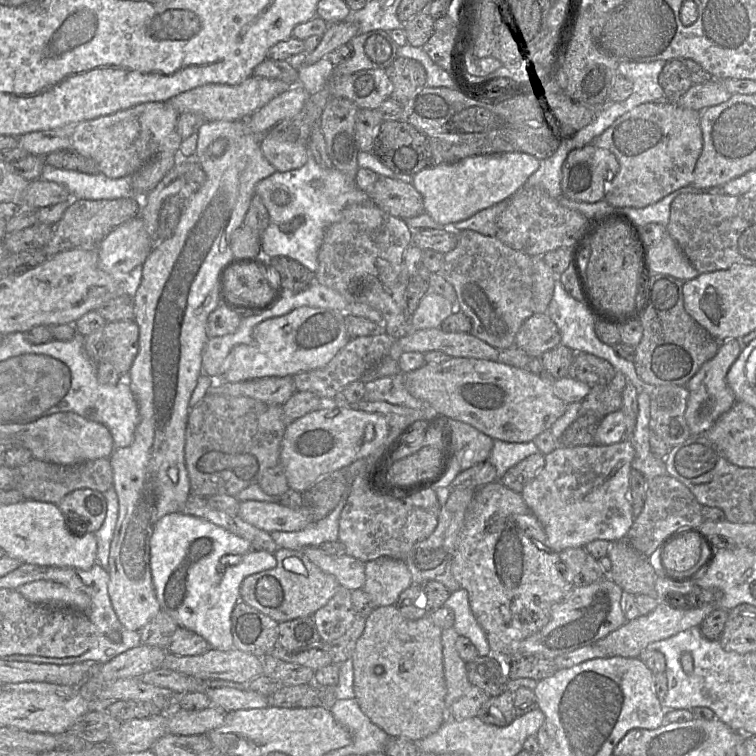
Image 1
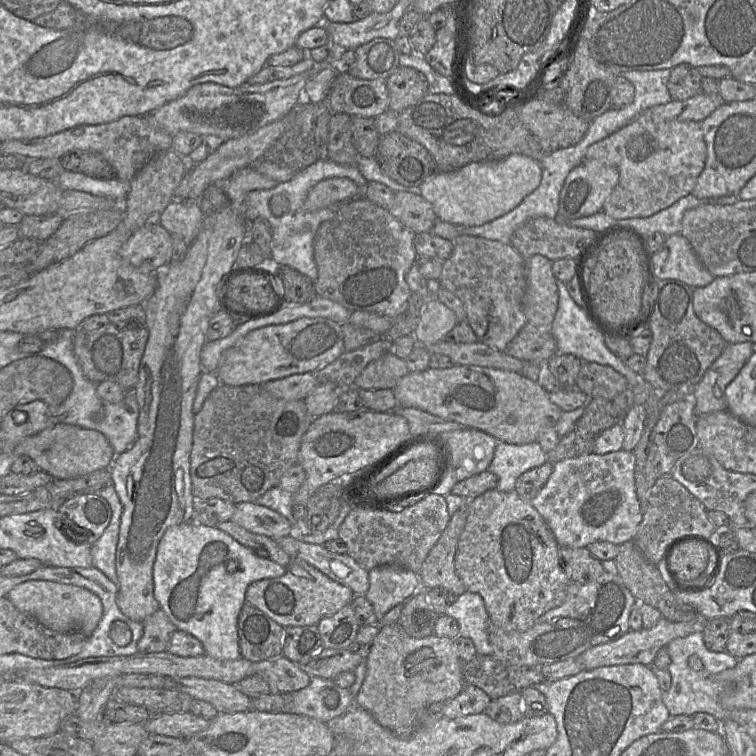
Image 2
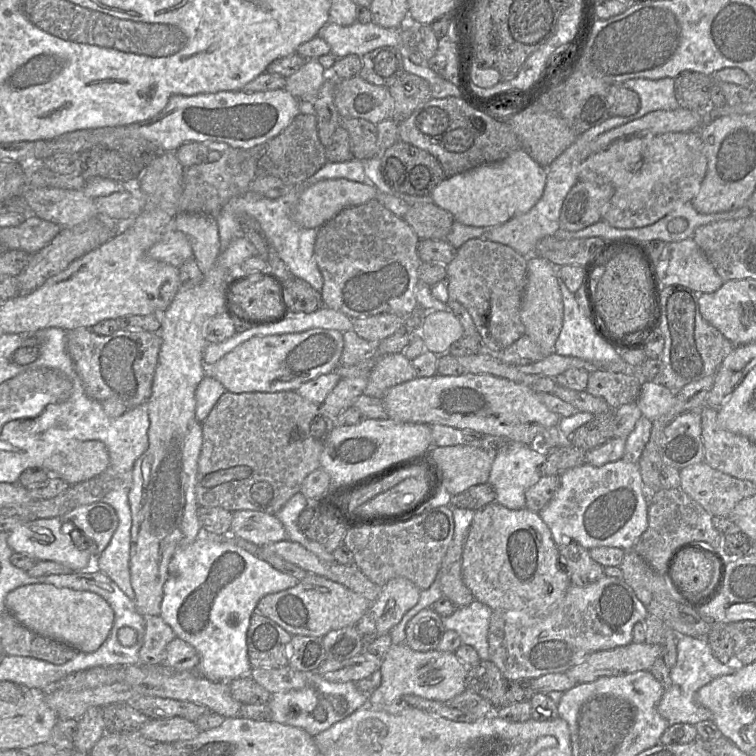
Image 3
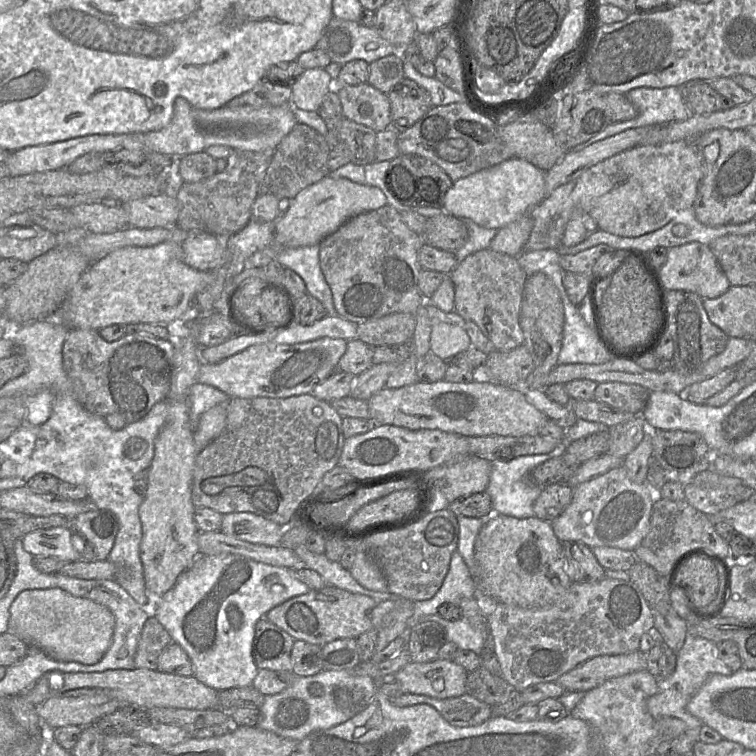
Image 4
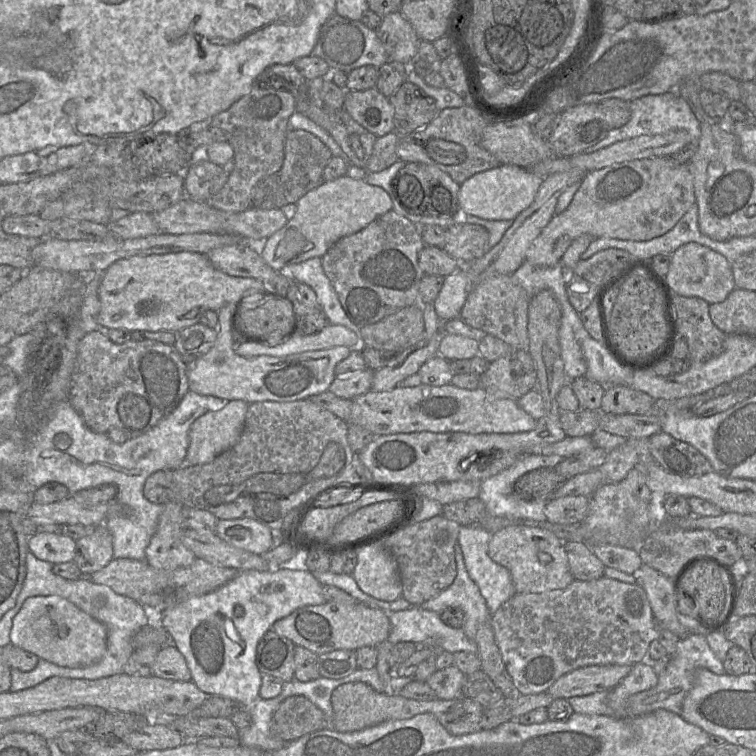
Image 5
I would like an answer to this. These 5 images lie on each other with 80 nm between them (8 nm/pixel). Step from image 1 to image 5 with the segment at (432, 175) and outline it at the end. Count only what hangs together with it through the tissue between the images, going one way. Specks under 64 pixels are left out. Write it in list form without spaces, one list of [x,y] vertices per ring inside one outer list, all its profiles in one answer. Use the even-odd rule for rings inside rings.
[[[510,164],[475,174],[460,184],[458,202],[466,214],[488,221],[513,221],[535,200],[543,183],[541,177],[533,174],[529,167]]]

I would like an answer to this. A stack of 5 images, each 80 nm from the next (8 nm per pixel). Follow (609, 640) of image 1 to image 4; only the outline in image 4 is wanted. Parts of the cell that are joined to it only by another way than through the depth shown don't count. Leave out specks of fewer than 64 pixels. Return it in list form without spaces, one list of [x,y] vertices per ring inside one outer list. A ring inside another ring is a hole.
[[[646,653],[603,655],[587,660],[560,676],[556,681],[565,692],[584,694],[604,682],[648,668]]]

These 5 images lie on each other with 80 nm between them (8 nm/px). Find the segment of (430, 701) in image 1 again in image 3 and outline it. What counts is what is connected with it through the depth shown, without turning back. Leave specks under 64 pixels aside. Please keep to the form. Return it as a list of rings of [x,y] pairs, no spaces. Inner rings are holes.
[[[393,644],[380,667],[381,683],[368,696],[368,706],[373,709],[397,713],[410,707],[403,702],[406,695],[415,695],[427,700],[445,702],[466,690],[467,667],[460,662],[455,653],[442,652],[438,649],[418,652],[407,644]]]

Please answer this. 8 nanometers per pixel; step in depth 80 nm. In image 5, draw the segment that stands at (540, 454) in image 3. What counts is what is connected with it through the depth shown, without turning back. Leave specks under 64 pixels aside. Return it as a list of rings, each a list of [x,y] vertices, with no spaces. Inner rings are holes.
[[[524,455],[511,466],[501,470],[495,475],[483,480],[480,486],[478,498],[484,503],[489,516],[503,517],[515,520],[532,520],[539,523],[546,522],[544,507],[547,499],[524,499],[515,495],[514,485],[523,475],[542,468],[555,468],[563,461],[559,455]]]

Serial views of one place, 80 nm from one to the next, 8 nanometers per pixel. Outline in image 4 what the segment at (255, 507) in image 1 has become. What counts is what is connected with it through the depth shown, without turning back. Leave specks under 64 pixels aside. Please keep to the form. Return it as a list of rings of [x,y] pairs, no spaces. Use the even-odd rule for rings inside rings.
[[[250,512],[223,515],[221,532],[253,544],[280,545],[283,527]]]

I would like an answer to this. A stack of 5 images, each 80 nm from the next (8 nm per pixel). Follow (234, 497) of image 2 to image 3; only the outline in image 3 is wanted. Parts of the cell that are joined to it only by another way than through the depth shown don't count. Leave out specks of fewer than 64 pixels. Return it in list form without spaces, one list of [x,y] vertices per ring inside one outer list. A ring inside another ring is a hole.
[[[226,391],[201,423],[203,444],[197,466],[196,498],[199,506],[221,507],[230,512],[255,510],[275,515],[298,493],[305,478],[318,469],[325,442],[338,426],[337,416],[324,410],[296,391]]]

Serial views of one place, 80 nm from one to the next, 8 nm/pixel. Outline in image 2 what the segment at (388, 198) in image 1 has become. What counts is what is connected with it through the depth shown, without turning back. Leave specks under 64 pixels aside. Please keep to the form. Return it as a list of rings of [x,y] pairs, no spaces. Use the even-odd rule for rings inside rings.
[[[411,191],[394,192],[394,201],[388,211],[415,234],[431,232],[438,219],[432,205]]]

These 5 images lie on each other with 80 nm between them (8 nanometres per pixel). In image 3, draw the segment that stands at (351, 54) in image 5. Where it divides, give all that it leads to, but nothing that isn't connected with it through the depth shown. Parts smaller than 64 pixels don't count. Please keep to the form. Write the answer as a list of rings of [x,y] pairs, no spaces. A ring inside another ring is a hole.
[[[328,21],[320,29],[318,36],[328,43],[330,53],[336,59],[350,54],[362,57],[383,46],[402,48],[399,29],[384,28],[372,21],[365,24],[355,22],[348,26]]]

